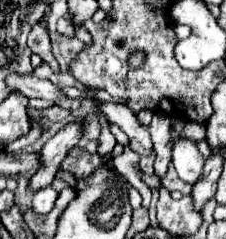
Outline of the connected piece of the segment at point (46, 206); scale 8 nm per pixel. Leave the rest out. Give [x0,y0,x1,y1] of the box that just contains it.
[32,187,58,213]

